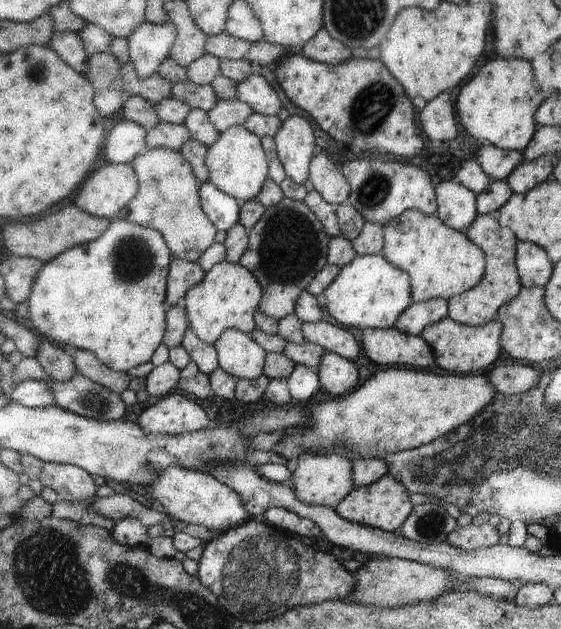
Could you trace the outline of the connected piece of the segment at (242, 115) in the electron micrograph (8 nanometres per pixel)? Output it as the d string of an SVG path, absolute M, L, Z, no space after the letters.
M240 99L218 100L210 111L209 119L222 133L232 126L242 126L255 113L254 109Z

